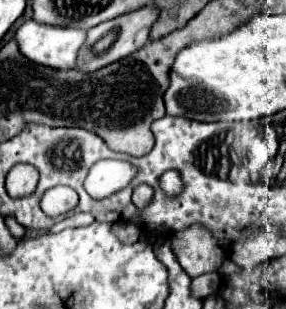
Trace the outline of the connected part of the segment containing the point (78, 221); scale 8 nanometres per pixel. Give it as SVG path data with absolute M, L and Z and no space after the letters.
M73 213L71 217L67 217L67 219L63 219L61 223L57 223L53 229L49 229L51 233L59 233L59 231L63 231L63 229L67 229L67 227L85 227L85 225L91 225L95 219L89 215L89 213Z

